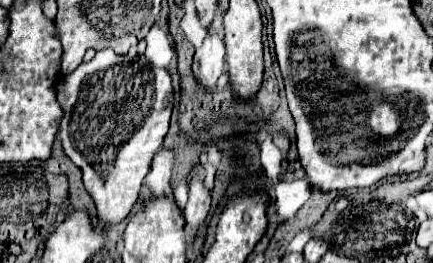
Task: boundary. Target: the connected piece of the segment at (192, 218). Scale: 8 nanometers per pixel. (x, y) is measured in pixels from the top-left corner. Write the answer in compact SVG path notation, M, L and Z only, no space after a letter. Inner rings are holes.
M192 168L190 172L190 190L188 190L188 204L184 208L186 216L186 232L196 234L198 228L204 224L206 214L210 210L210 190L204 186L202 170Z

